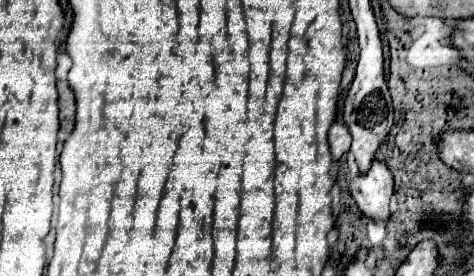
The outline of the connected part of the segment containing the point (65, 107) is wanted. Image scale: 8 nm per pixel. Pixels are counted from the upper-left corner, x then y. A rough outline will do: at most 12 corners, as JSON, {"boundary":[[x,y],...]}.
{"boundary":[[59,59],[59,121],[71,133],[75,119],[75,97],[67,87],[69,61]]}

